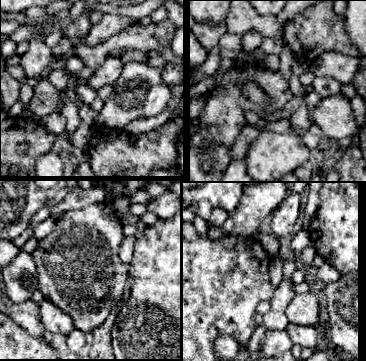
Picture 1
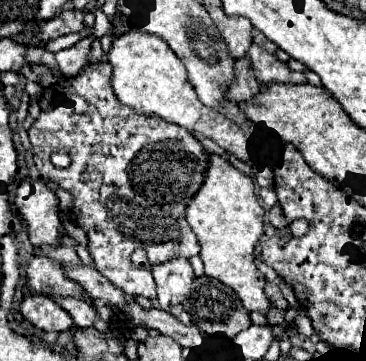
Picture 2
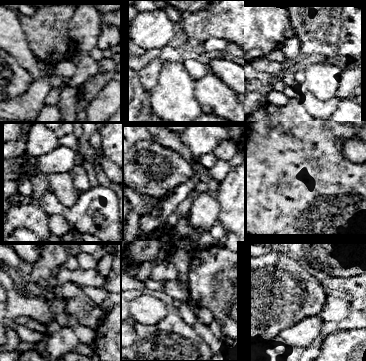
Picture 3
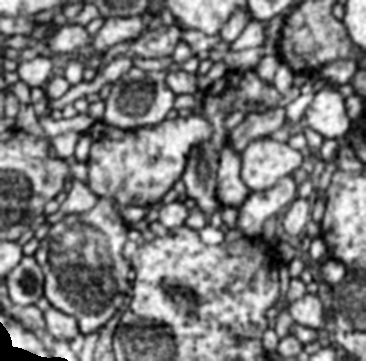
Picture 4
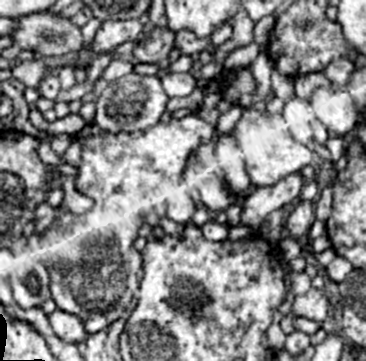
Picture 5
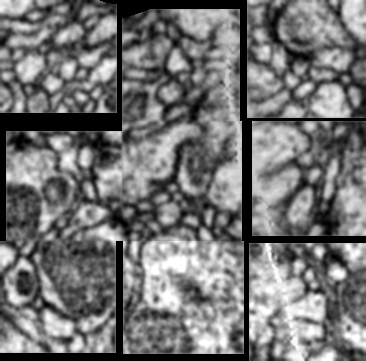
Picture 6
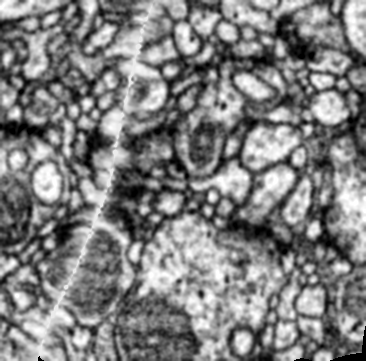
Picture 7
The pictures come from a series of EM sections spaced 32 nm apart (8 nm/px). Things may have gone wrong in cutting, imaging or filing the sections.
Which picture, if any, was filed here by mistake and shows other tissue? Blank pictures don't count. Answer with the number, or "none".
2

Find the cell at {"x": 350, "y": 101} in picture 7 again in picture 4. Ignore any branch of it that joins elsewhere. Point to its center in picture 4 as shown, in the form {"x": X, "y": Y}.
{"x": 354, "y": 104}

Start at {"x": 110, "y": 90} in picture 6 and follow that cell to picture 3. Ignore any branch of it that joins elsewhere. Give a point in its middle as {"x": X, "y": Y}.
{"x": 96, "y": 211}

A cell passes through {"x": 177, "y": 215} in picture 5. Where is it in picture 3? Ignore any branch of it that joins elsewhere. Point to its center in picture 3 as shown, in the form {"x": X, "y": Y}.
{"x": 204, "y": 213}

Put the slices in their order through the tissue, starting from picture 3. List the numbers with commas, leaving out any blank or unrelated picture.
3, 7, 1, 6, 4, 5

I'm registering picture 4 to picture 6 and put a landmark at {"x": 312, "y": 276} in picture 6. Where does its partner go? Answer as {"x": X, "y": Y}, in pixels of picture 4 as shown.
{"x": 309, "y": 278}

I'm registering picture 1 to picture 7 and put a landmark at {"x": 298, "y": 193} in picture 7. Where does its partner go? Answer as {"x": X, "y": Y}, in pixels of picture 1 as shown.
{"x": 286, "y": 204}

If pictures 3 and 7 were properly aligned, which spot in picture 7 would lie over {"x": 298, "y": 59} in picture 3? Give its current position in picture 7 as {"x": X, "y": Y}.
{"x": 330, "y": 275}

